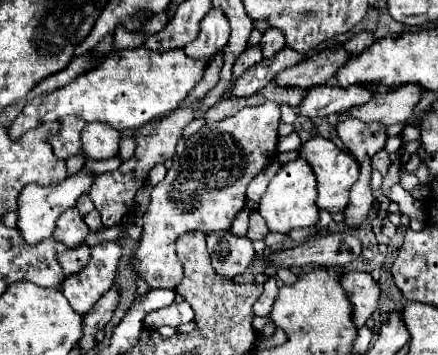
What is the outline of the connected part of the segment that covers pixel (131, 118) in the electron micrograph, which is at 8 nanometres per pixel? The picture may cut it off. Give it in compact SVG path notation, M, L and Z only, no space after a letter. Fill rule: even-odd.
M135 48L109 52L97 68L47 94L39 104L39 120L45 124L75 114L85 122L105 122L115 130L139 128L161 114L173 112L203 78L205 68L205 62L185 56L183 50L149 52L147 48Z

